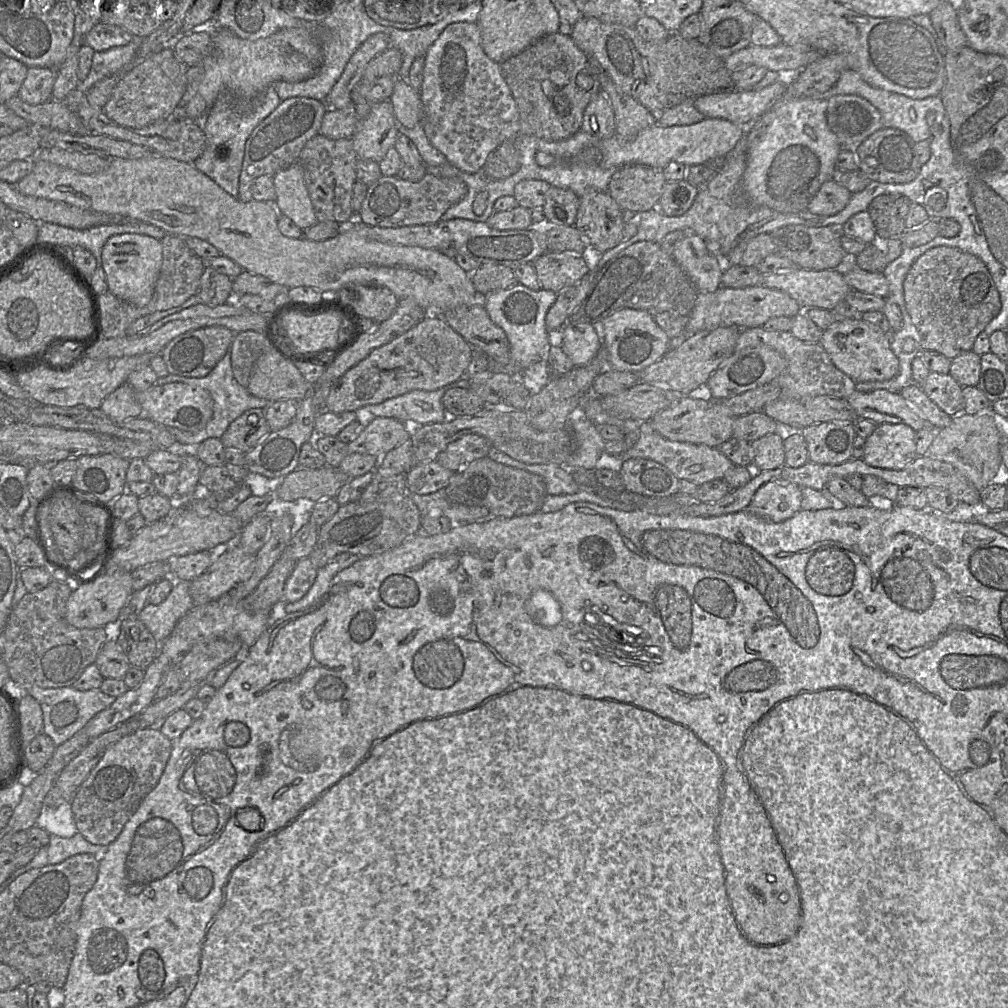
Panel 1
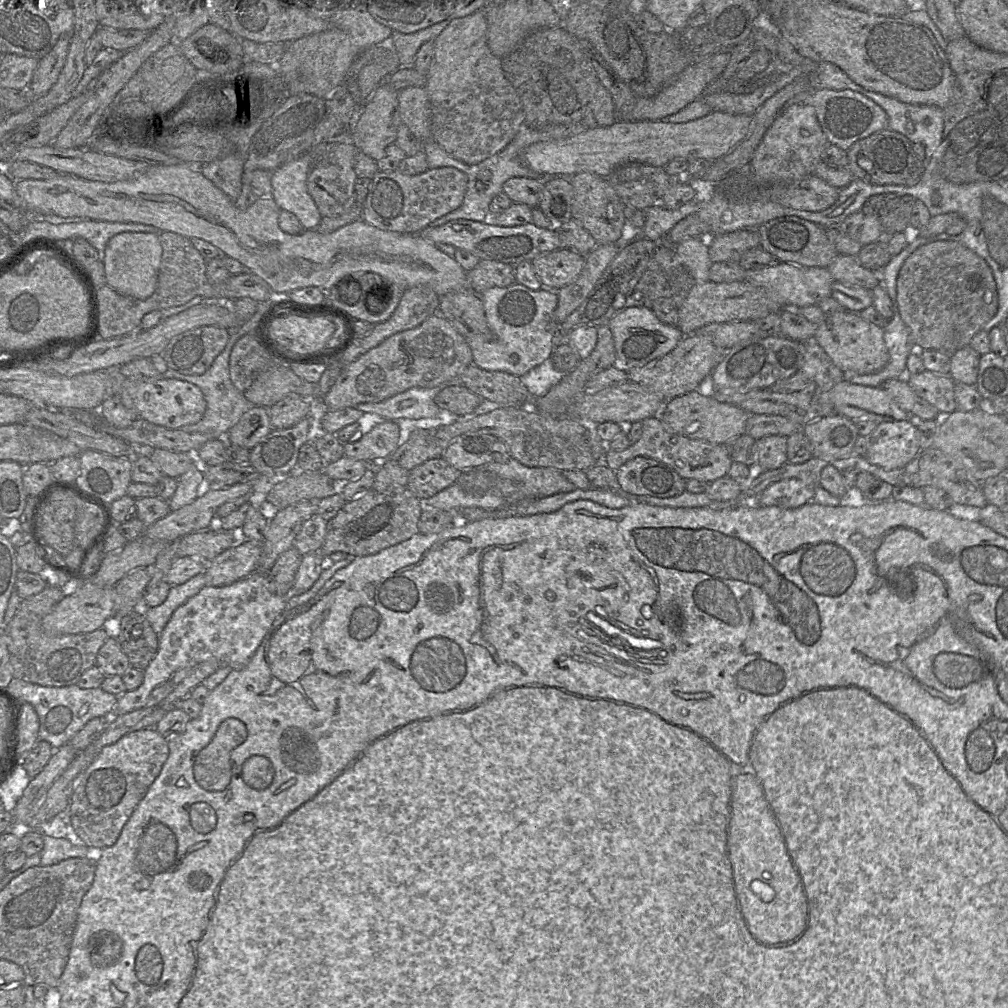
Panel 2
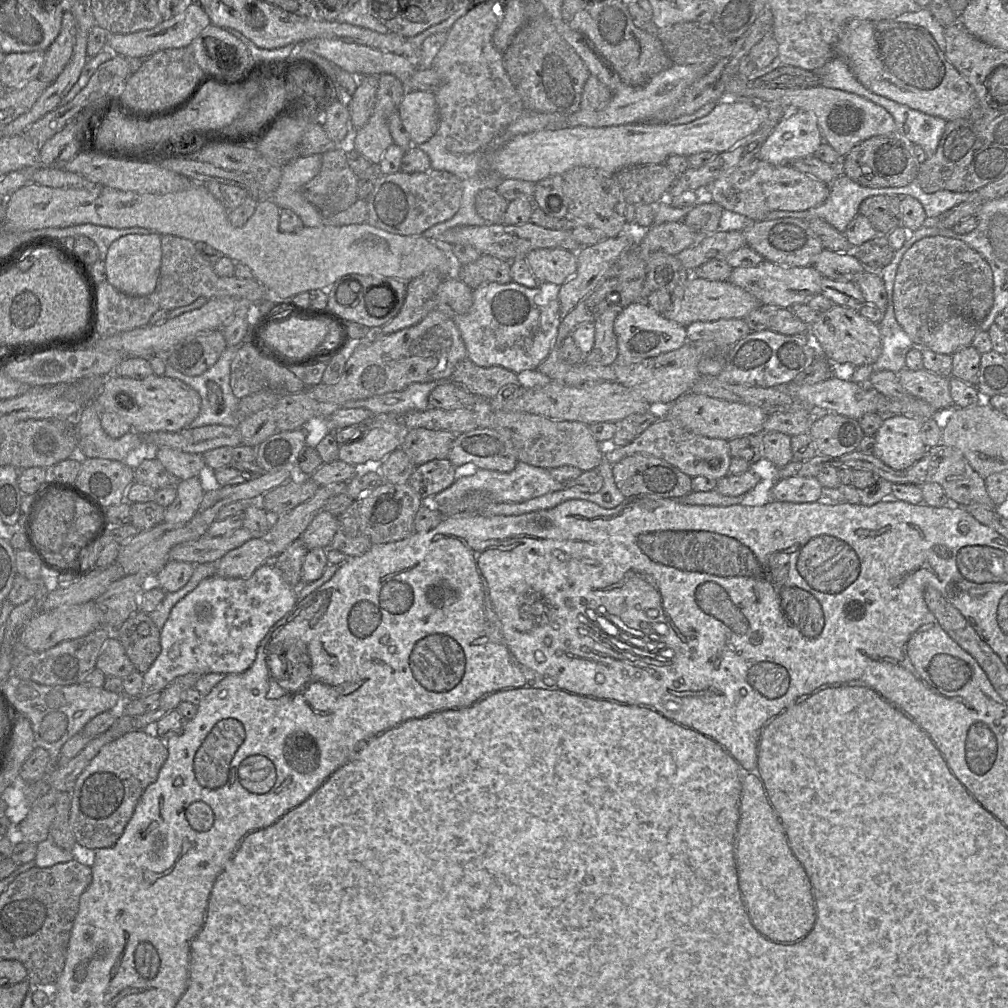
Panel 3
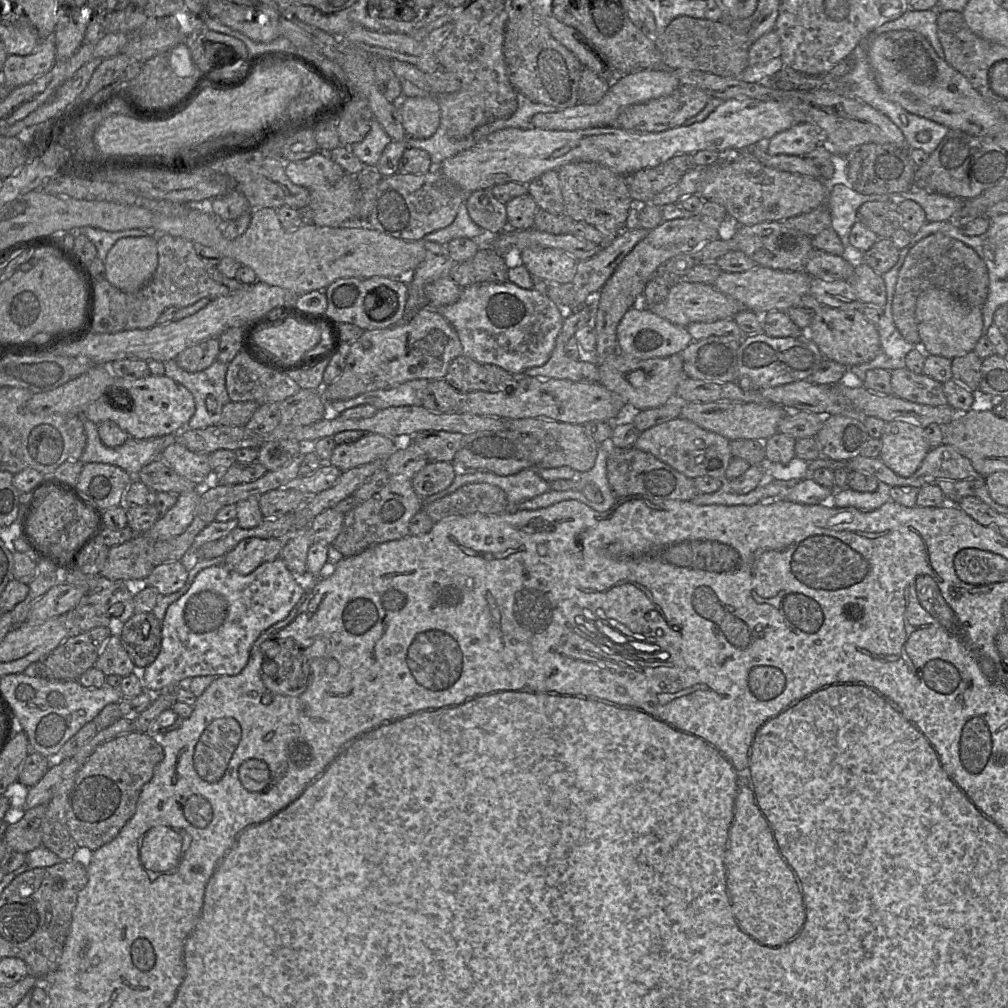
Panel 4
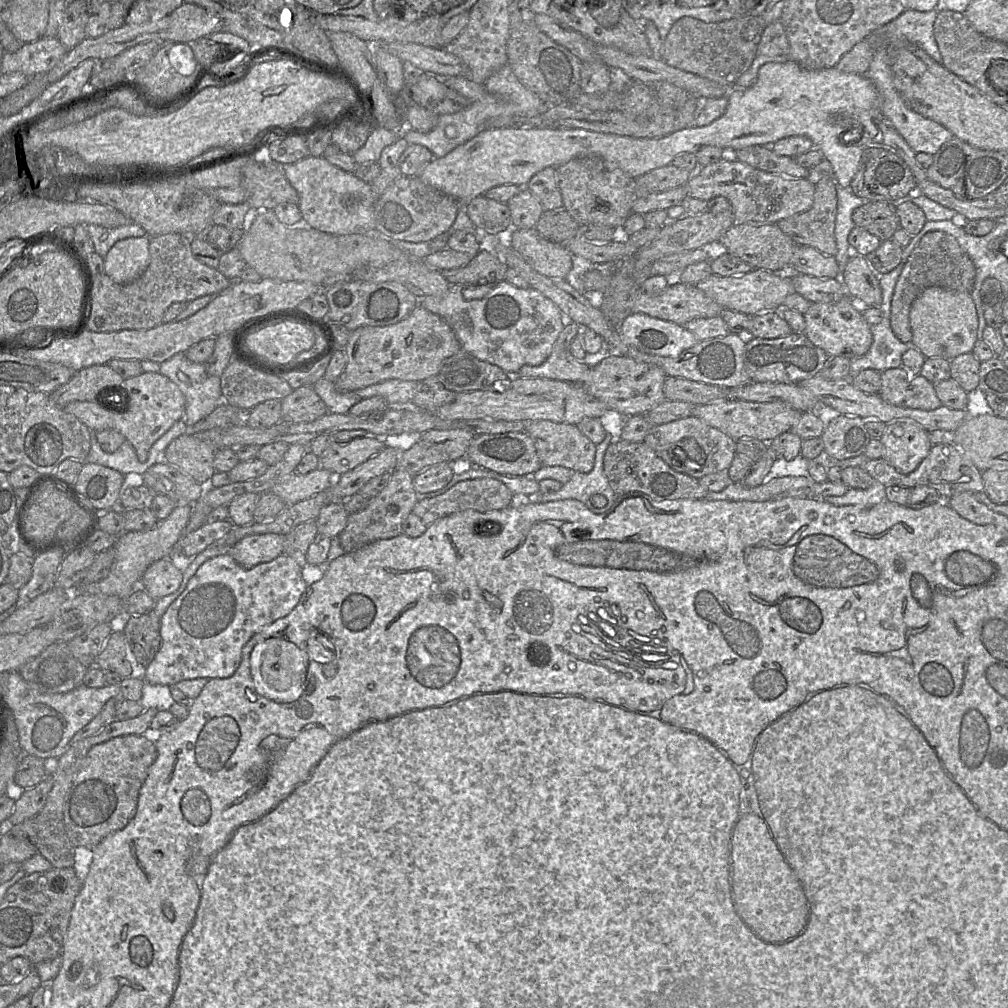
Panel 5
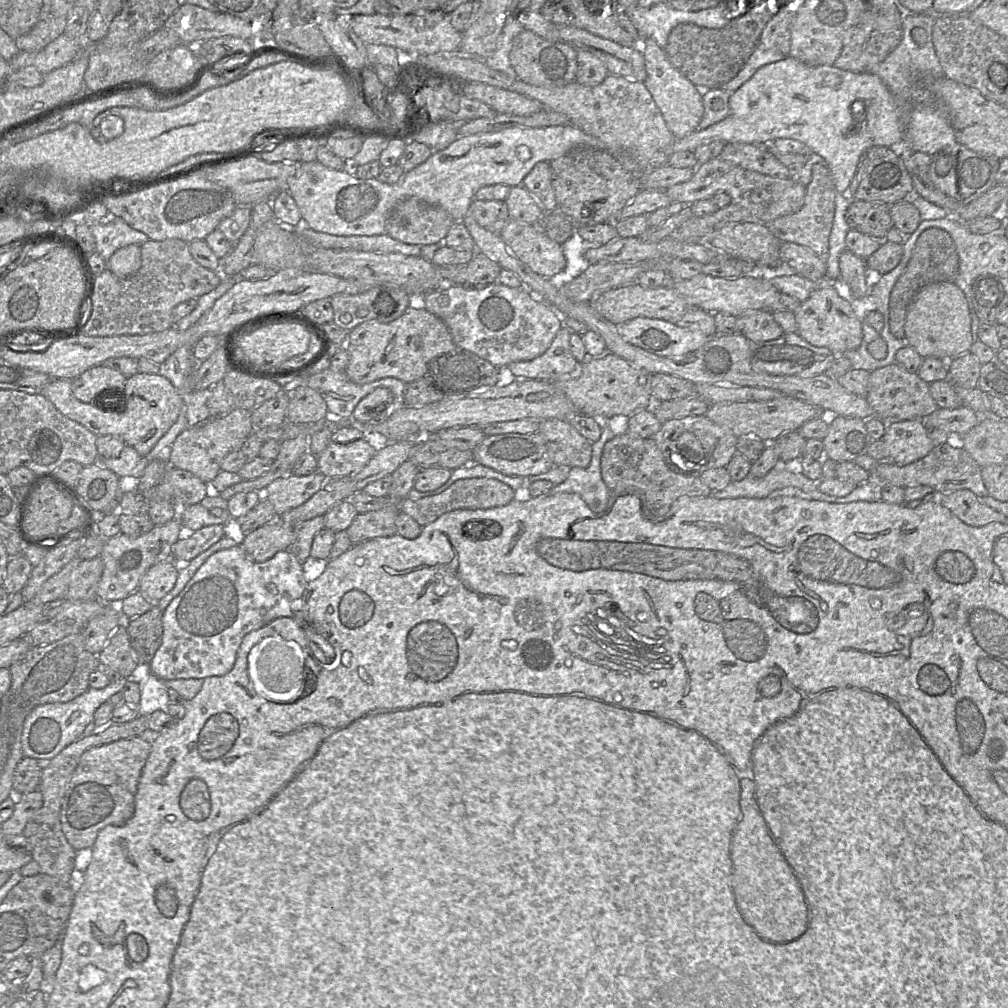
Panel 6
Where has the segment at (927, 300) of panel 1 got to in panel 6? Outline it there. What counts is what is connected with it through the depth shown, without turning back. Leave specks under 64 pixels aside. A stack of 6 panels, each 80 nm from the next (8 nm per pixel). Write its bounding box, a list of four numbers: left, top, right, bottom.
[890,227,959,338]

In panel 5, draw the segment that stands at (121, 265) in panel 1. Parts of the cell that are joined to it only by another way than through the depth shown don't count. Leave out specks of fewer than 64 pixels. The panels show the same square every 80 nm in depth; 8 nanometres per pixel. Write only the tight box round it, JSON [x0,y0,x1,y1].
[104,237,150,285]

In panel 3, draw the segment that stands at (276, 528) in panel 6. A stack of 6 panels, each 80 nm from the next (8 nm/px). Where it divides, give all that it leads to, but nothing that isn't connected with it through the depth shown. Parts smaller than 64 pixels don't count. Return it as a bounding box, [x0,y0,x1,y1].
[216,537,274,578]

